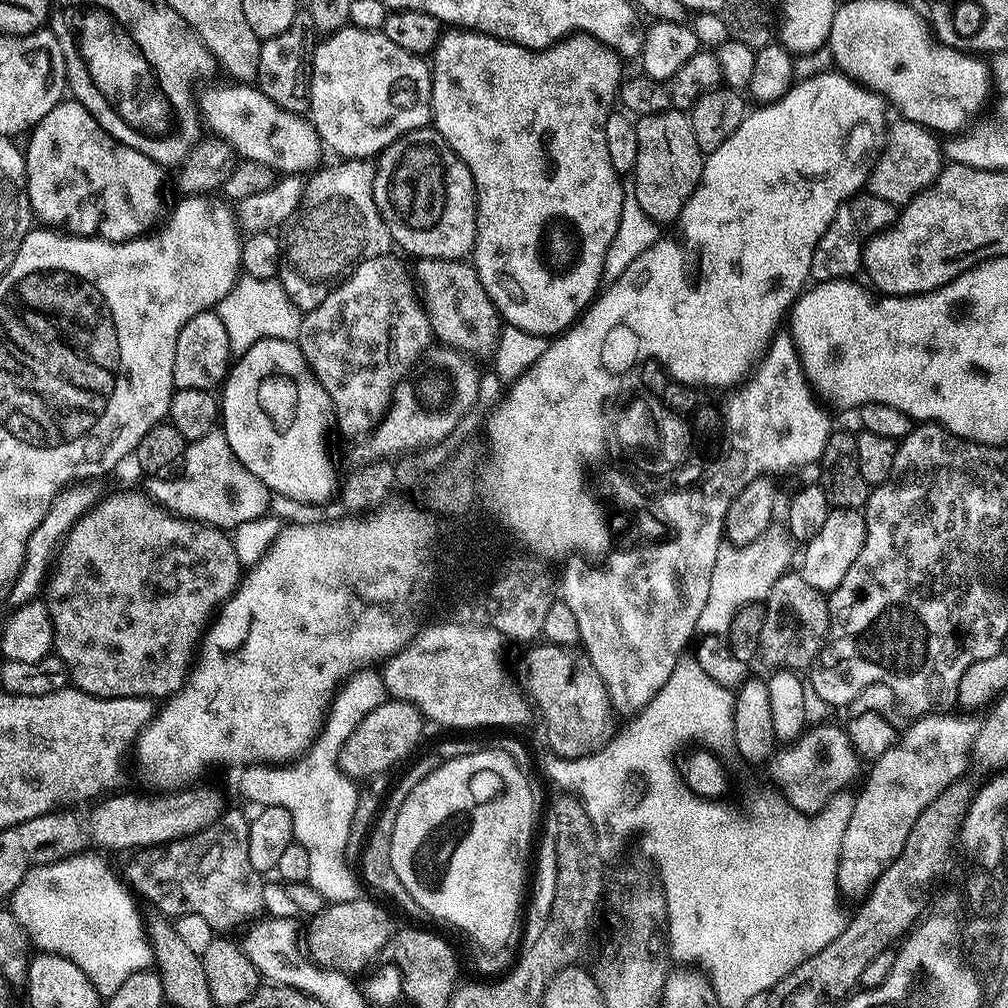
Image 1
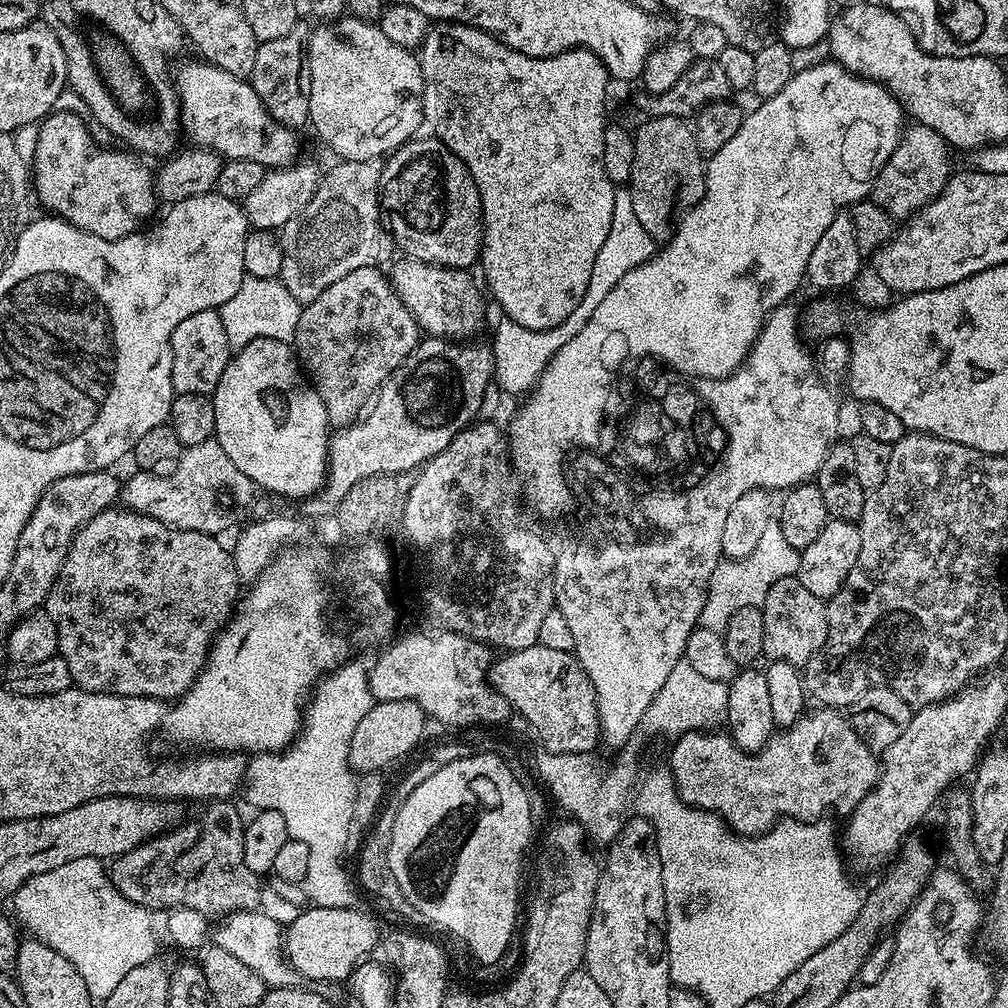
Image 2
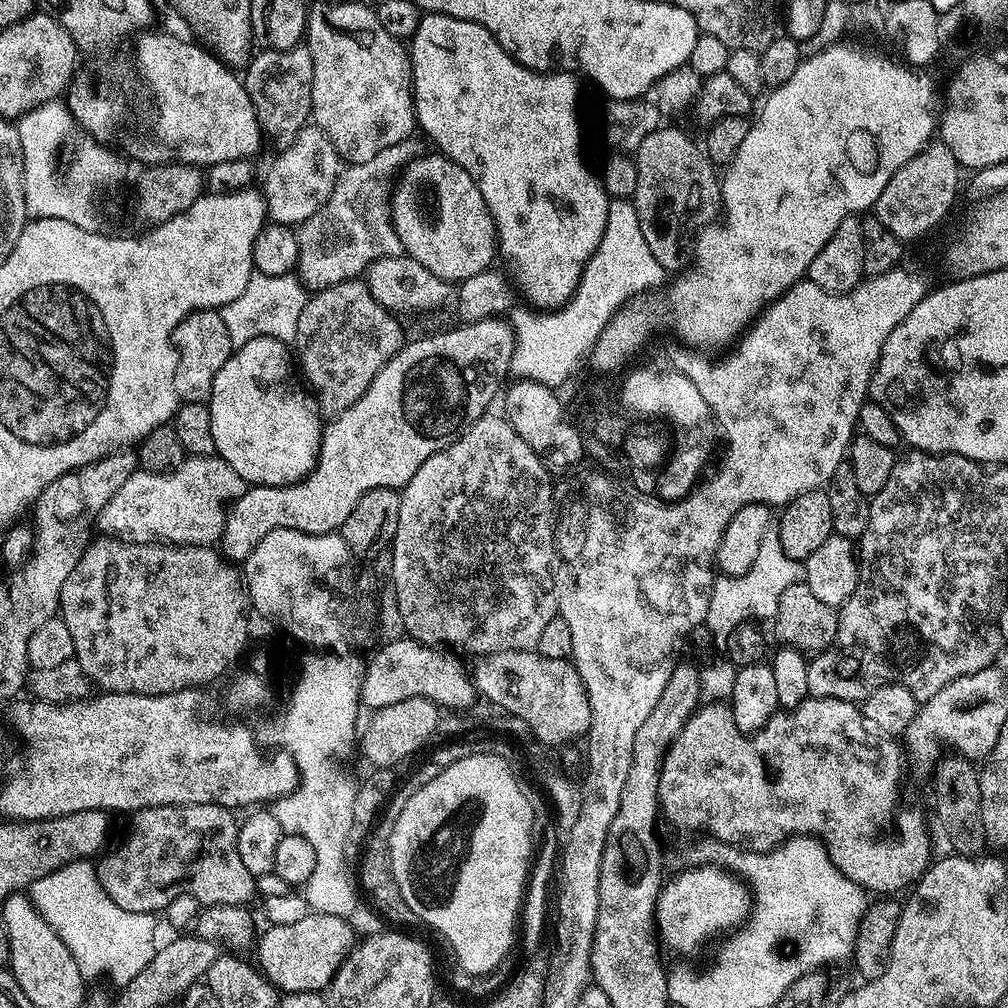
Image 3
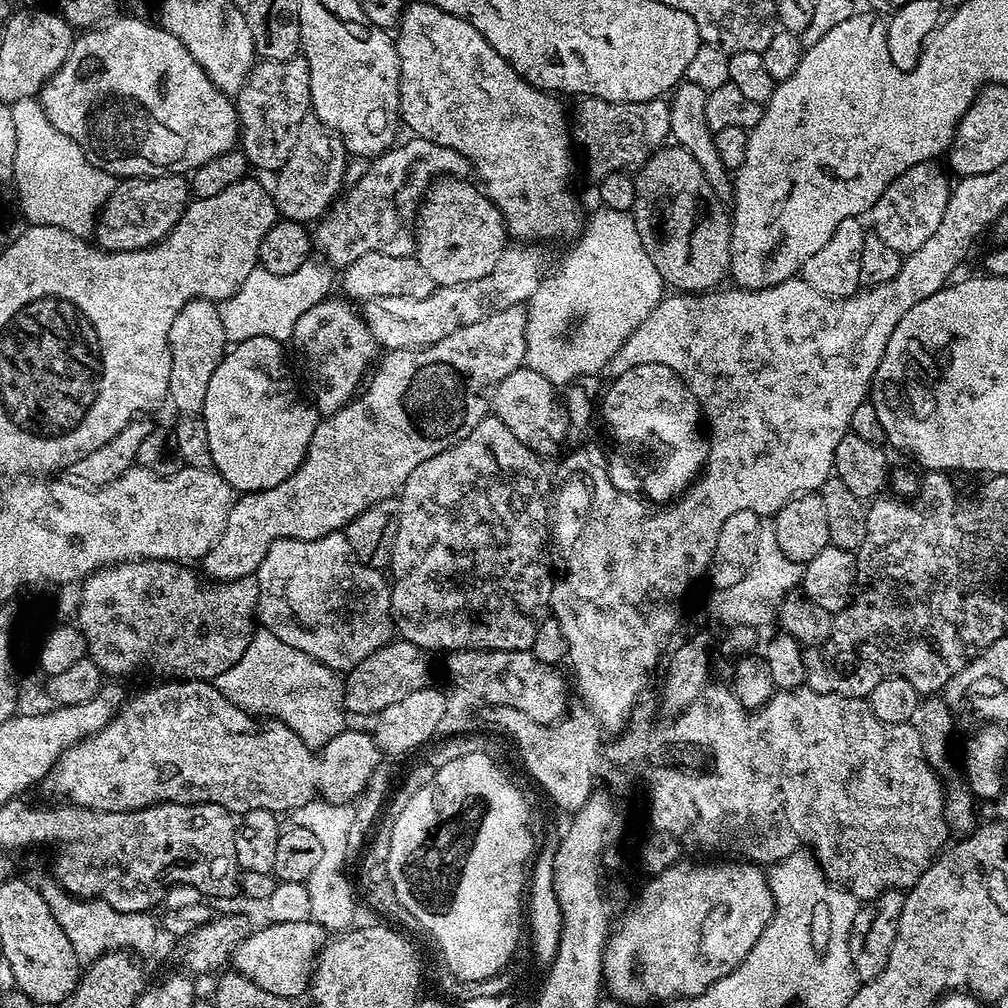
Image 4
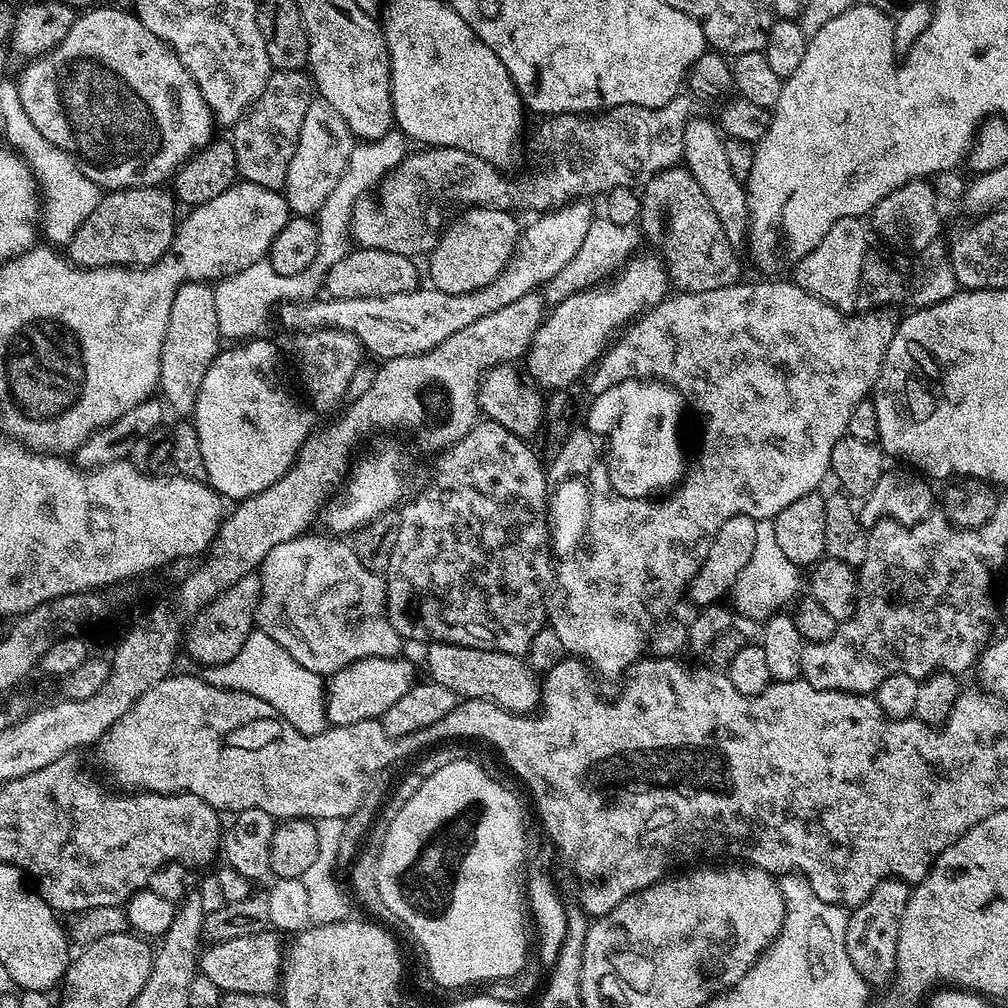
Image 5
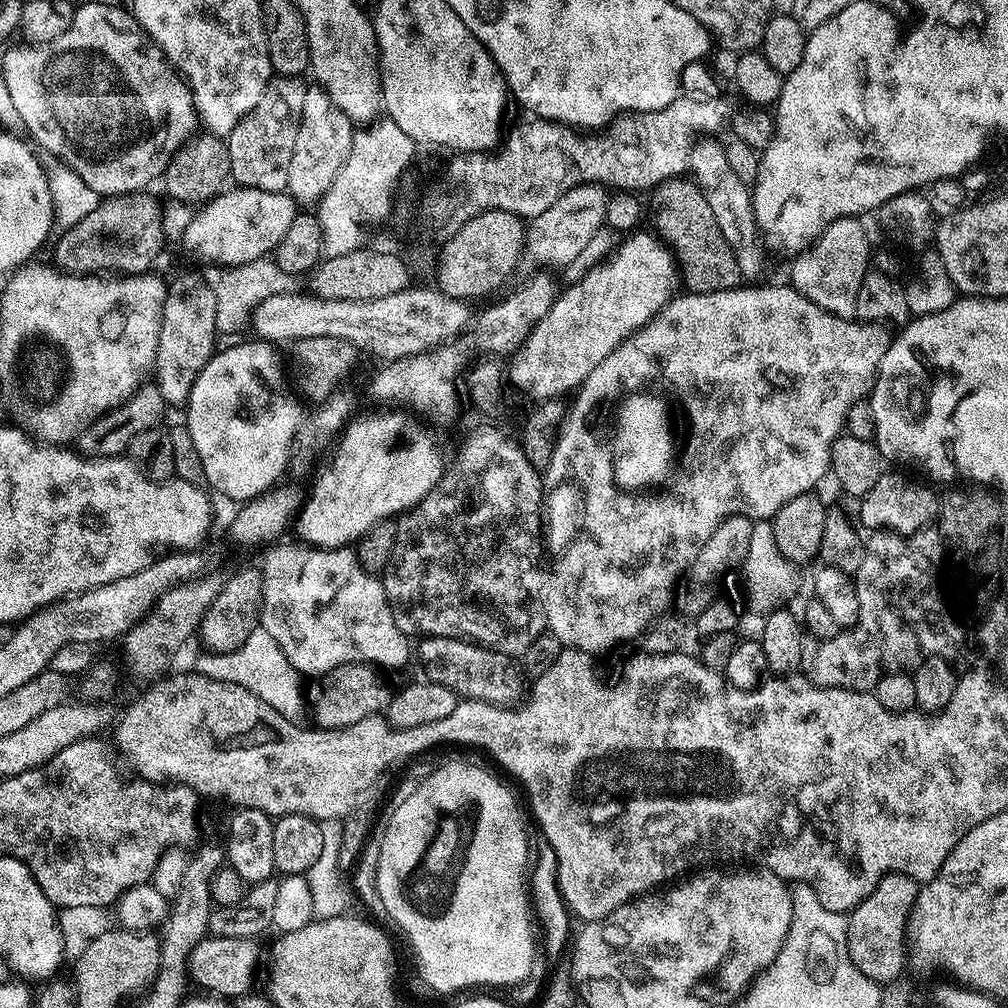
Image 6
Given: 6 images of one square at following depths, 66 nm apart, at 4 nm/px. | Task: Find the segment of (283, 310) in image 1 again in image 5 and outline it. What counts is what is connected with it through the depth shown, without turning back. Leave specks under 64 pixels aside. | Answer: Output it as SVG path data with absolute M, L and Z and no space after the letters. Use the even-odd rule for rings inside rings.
M391 130L377 140L366 140L353 147L346 170L342 178L338 178L338 186L330 190L330 198L320 207L318 223L320 225L320 253L316 260L302 274L280 276L268 264L267 259L254 262L254 266L246 266L246 270L238 270L233 276L225 276L212 288L214 307L217 308L218 328L223 339L234 338L233 341L248 340L261 332L272 312L280 305L289 302L308 302L321 291L324 277L328 275L328 267L333 260L341 260L350 248L350 225L352 209L365 195L368 187L375 185L389 170L395 170L409 155L410 144L403 132Z

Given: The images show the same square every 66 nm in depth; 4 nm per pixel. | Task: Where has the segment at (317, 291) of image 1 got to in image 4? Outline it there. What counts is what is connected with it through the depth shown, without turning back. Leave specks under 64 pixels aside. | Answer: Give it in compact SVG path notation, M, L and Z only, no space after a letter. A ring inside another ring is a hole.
M421 136L408 138L401 148L389 148L369 164L372 165L357 178L356 185L352 189L349 187L314 224L315 251L336 270L347 268L350 262L371 252L413 255L416 250L414 217L428 185L438 174L451 174L457 178L473 175L472 164L458 154L458 150L438 146L438 142L430 142Z

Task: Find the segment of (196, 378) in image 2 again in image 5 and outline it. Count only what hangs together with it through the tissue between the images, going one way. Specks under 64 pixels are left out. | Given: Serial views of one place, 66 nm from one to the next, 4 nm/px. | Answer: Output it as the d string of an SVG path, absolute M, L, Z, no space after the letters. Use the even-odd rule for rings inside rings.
M185 282L174 294L174 302L170 306L170 322L166 326L166 338L162 342L160 355L158 385L163 403L171 411L173 408L177 417L188 418L195 413L198 390L202 390L202 378L206 378L206 370L210 370L214 358L221 351L222 337L212 288L204 282Z

